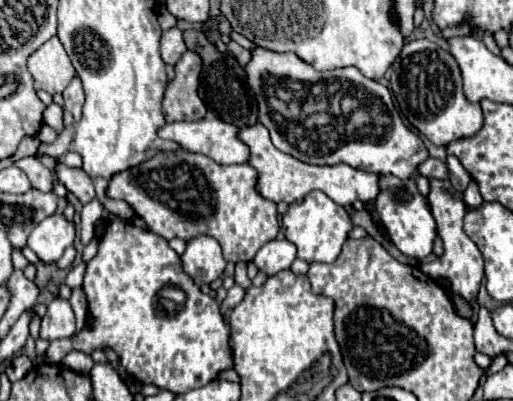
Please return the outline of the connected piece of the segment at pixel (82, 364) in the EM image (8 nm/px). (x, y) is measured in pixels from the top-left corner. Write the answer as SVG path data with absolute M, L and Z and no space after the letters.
M69 352L65 358L63 358L63 364L75 372L81 372L81 374L87 374L93 366L95 366L95 360L85 354L85 352Z

